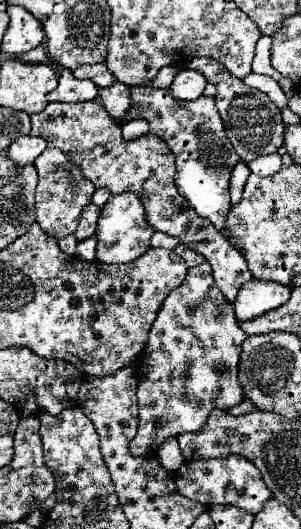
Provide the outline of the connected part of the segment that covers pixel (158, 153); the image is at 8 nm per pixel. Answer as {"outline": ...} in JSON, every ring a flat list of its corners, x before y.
{"outline":[[48,103,48,107,32,115,32,135,40,135,48,141,48,147,58,147,70,155,76,167,82,169,84,177,90,179,96,187,106,187,112,195,118,193,136,193,146,207,148,223,162,233,168,233,180,239,184,245,204,255,212,265,216,285,224,297,232,303,238,289,252,279,244,255,230,245,230,241,208,221,196,215,196,211,184,201,174,185,174,155,168,145,156,135,144,135,136,141,124,141,120,125,108,115,108,111,96,103]]}

